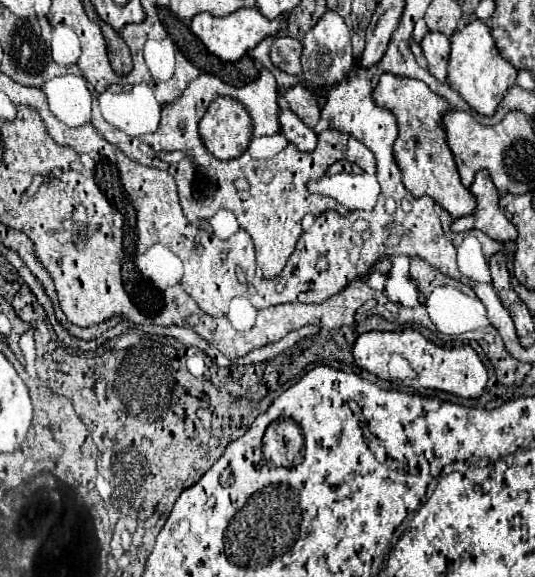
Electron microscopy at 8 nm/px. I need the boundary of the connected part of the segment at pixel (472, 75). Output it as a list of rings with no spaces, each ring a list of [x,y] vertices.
[[[474,20],[466,28],[454,32],[452,52],[448,62],[448,84],[482,116],[494,116],[508,88],[514,84],[516,68],[500,56],[496,42],[484,22]]]

